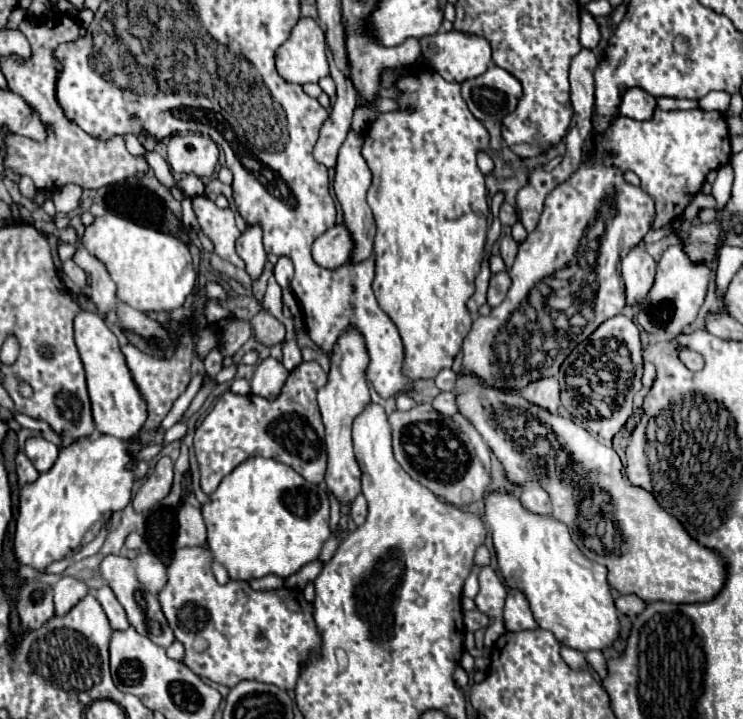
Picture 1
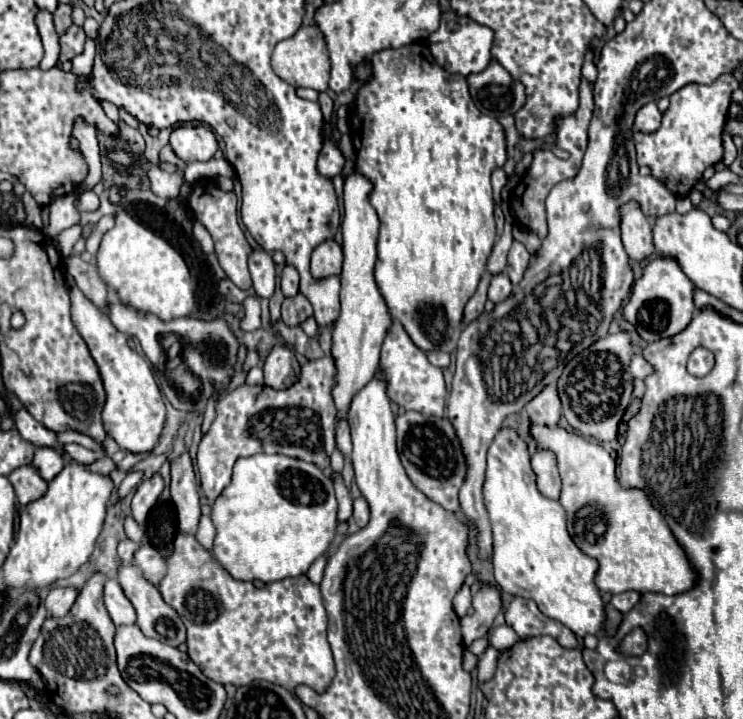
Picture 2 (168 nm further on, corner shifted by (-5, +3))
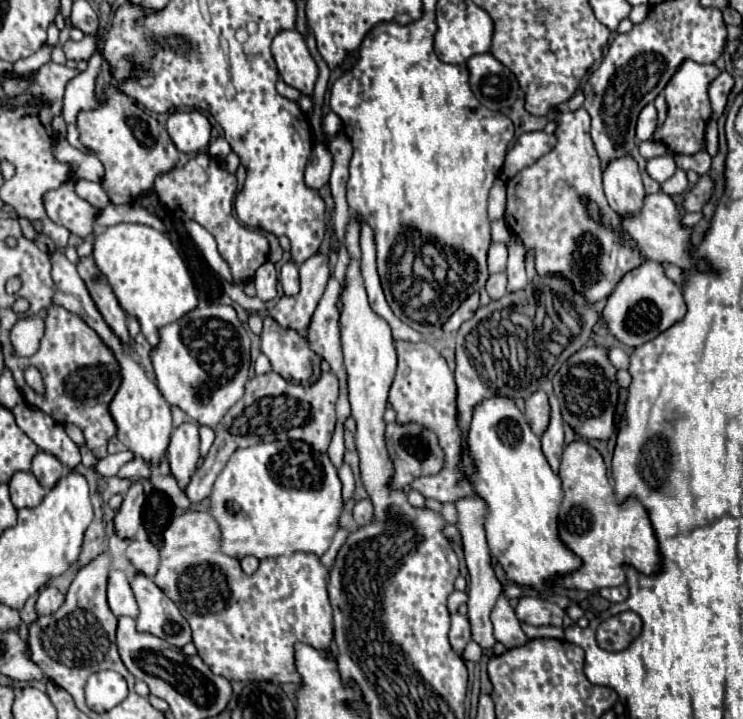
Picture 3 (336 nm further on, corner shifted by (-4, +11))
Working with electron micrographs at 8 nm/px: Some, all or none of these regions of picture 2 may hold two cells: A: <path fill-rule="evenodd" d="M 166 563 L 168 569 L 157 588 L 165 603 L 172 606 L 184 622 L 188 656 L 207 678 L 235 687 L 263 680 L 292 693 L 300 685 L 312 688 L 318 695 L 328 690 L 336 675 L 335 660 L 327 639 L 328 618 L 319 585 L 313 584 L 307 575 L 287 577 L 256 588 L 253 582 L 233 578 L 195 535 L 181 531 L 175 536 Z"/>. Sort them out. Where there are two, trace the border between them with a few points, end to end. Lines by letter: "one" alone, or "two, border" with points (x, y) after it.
A: one

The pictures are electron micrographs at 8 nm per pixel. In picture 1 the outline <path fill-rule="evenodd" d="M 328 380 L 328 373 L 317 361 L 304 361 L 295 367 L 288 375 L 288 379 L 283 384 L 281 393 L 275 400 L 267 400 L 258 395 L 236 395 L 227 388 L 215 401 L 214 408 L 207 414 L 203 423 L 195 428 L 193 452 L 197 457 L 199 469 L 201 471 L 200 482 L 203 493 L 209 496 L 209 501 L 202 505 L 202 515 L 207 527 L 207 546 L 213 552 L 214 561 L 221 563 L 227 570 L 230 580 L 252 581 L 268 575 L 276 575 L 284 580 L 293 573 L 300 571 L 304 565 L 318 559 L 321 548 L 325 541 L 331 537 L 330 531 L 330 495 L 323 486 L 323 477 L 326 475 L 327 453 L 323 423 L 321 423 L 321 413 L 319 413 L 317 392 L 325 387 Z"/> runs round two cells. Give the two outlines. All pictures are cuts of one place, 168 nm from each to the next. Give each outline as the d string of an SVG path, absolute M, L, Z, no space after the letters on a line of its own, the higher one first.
M304 361L289 373L275 400L253 394L236 395L227 388L203 423L195 428L192 451L199 463L203 493L213 494L225 475L254 456L276 459L292 467L309 483L323 485L328 458L317 392L325 387L327 380L328 373L317 361Z
M254 456L240 463L231 473L223 477L216 491L209 496L209 501L202 505L201 508L203 520L207 527L207 546L209 546L209 550L213 552L214 561L218 561L218 563L221 563L221 565L225 567L230 580L249 582L252 581L252 579L258 579L268 575L276 575L285 580L290 575L293 575L293 573L300 571L307 563L318 559L321 548L332 534L332 531L330 531L330 495L325 486L313 485L313 483L309 483L303 476L299 475L297 471L294 471L292 467L280 461L276 461L276 459L266 457Z

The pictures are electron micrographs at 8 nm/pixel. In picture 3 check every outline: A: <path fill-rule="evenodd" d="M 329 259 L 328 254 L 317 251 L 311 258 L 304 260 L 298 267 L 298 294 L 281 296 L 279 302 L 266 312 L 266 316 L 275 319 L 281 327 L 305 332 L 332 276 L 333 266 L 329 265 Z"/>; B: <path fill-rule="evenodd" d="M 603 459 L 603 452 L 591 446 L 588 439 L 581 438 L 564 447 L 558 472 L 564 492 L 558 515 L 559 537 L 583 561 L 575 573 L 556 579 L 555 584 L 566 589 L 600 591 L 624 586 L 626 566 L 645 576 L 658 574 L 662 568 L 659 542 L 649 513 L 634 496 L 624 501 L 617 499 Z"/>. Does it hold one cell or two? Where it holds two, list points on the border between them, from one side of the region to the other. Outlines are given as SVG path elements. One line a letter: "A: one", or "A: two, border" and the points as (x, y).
A: one
B: one

